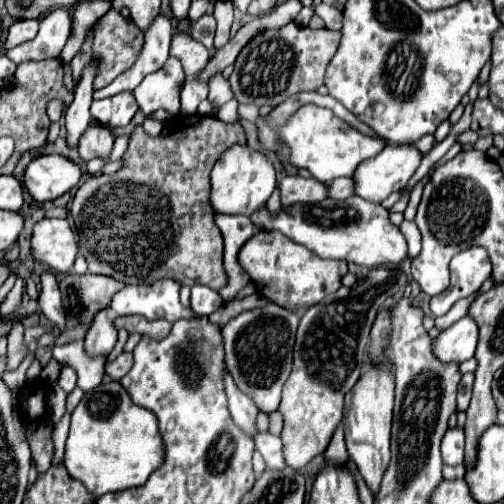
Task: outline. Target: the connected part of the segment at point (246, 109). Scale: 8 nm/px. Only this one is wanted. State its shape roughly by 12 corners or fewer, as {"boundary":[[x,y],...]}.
{"boundary":[[240,104],[240,118],[255,123],[259,107],[255,104]]}

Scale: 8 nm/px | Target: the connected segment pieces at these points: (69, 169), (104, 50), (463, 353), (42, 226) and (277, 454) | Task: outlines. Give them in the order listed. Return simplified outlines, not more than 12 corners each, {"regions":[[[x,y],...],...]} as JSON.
{"regions":[[[61,154],[27,164],[23,186],[35,202],[75,188],[79,164]],[[109,10],[95,26],[95,88],[133,66],[143,32]],[[465,316],[435,338],[441,362],[473,358],[479,326]],[[43,218],[31,256],[51,272],[69,272],[77,240],[67,220]],[[269,432],[255,436],[255,448],[269,470],[285,466],[281,438]]]}

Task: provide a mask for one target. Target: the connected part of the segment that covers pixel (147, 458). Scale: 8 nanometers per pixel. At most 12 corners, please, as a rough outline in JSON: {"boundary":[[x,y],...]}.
{"boundary":[[119,382],[83,394],[65,468],[93,498],[163,462],[157,418]]}

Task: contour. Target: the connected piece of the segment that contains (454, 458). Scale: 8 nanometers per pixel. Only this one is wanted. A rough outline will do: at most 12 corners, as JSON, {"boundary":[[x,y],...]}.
{"boundary":[[449,428],[441,442],[443,462],[457,466],[465,460],[465,434]]}

